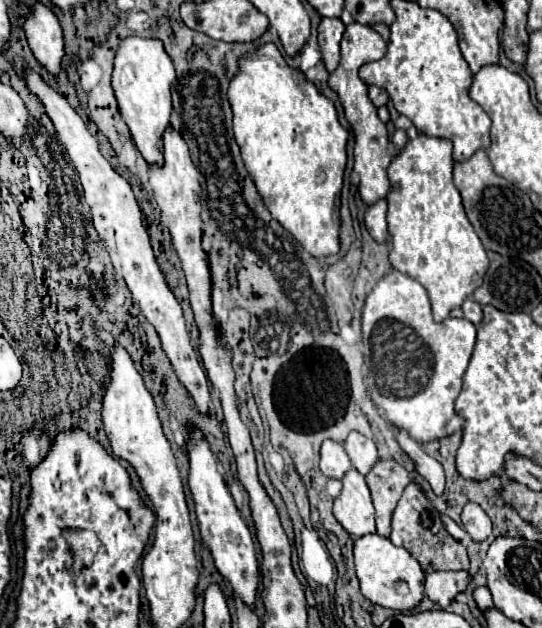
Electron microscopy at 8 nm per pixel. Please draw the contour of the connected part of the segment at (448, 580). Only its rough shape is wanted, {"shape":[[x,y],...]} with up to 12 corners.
{"shape":[[467,571],[425,575],[425,595],[447,607],[469,583]]}

